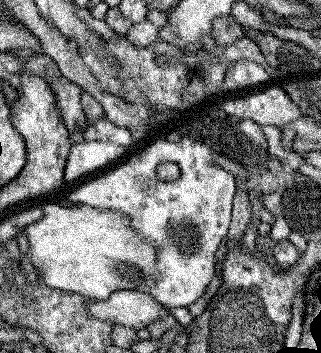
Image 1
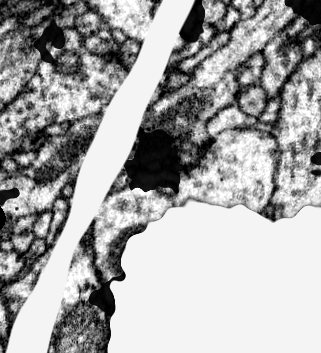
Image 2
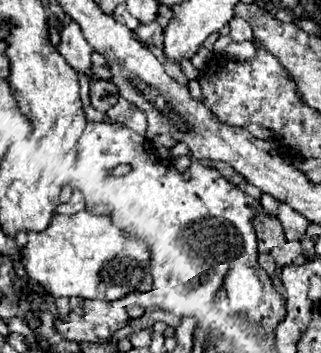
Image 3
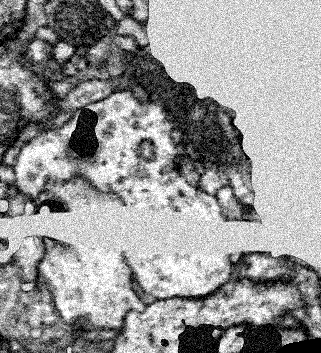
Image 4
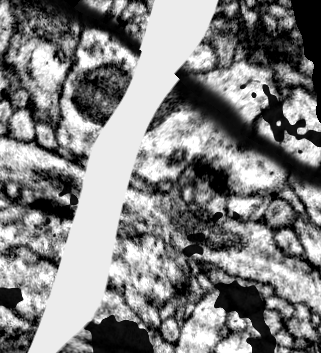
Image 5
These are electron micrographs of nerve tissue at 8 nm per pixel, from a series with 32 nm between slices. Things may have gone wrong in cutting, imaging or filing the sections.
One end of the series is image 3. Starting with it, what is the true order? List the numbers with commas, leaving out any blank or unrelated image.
3, 5, 2, 1, 4

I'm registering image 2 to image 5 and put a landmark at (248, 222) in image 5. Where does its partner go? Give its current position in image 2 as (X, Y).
(223, 106)

